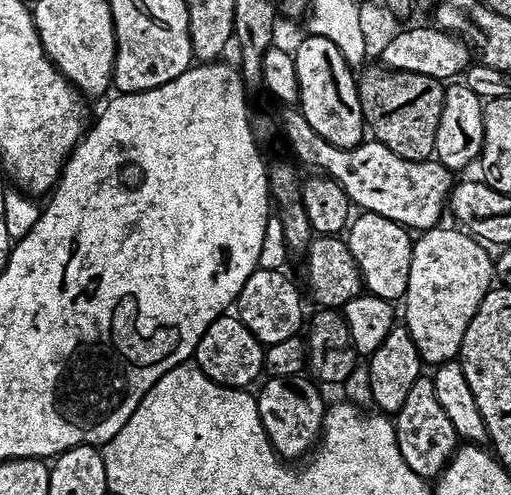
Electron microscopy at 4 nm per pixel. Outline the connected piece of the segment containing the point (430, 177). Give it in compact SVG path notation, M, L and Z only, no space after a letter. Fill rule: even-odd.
M287 107L282 111L281 137L282 140L287 140L287 145L296 158L291 157L300 166L308 165L311 171L333 178L347 192L352 206L369 213L385 215L385 219L393 219L411 231L426 231L440 224L439 216L445 213L449 205L452 170L446 169L434 159L401 159L401 155L393 155L389 147L374 139L364 140L352 150L342 149L317 135L317 131L309 127L309 119L305 119L298 108Z

